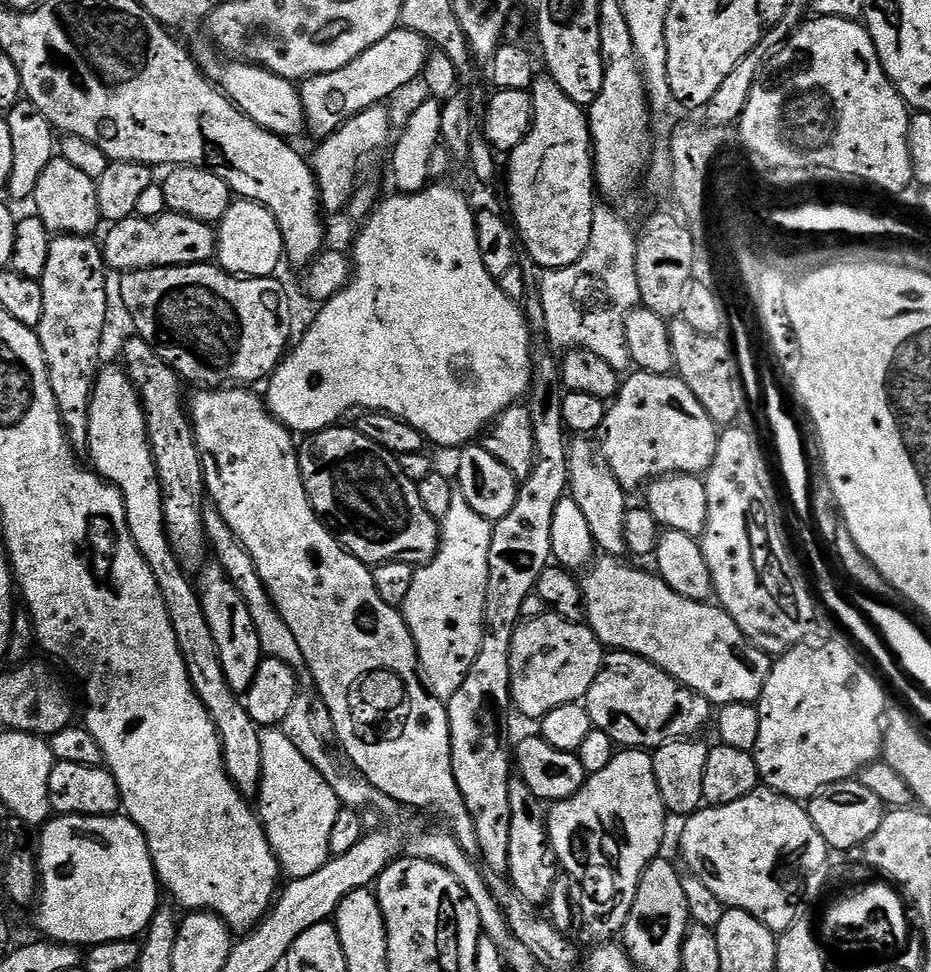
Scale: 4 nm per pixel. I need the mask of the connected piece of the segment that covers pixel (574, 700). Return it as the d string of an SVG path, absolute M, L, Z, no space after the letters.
M555 614L536 616L533 620L525 619L516 627L514 638L510 642L510 704L533 722L543 720L550 710L558 706L581 703L587 697L594 678L604 668L605 645L593 634L587 623L567 620Z

